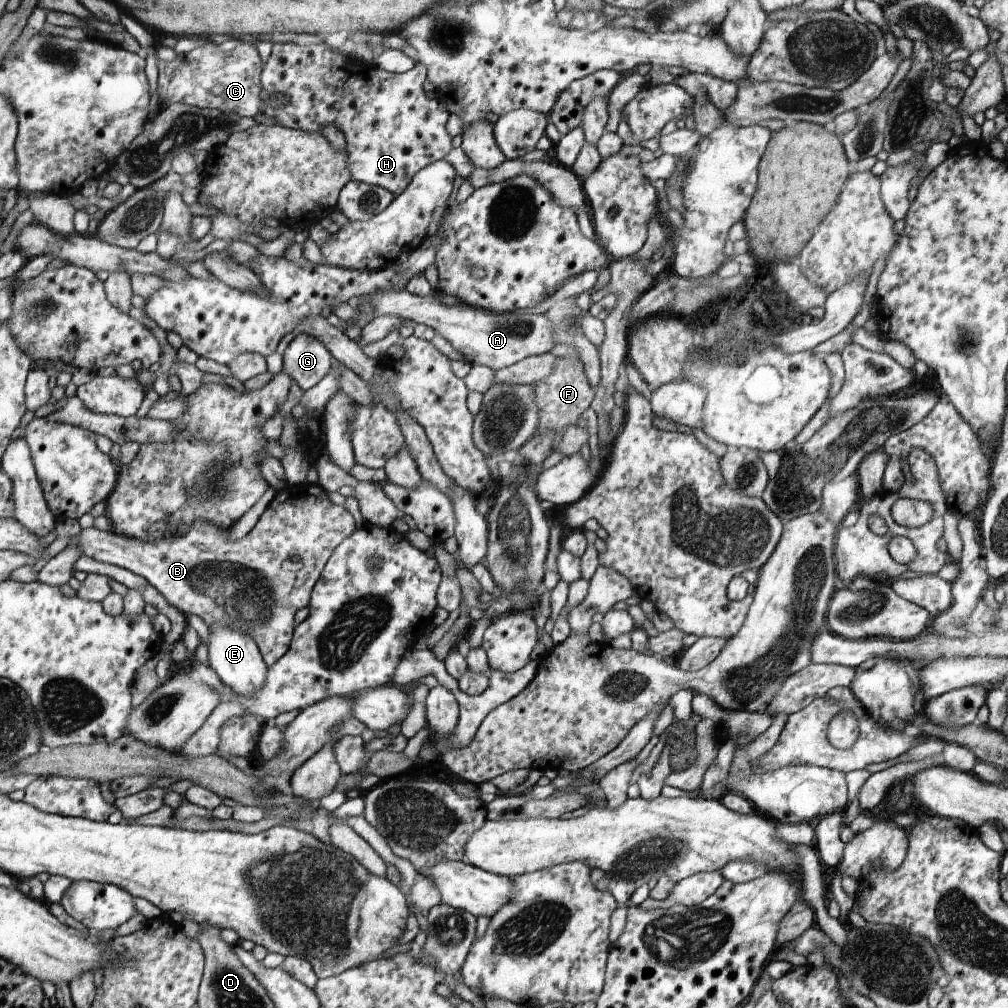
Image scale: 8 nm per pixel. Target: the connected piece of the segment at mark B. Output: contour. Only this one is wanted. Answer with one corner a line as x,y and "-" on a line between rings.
311,483
288,485
274,499
256,523
242,539
231,542
231,528
218,528
206,520
192,524
186,535
175,534
158,540
138,540
116,532
101,532
96,528
82,530
71,540
83,556
112,564
144,578
174,608
186,615
197,614
209,628
212,624
228,624
247,631
260,646
265,664
273,666
292,647
294,614
312,602
314,586
328,563
334,548
354,533
354,518
344,508
328,498
321,486

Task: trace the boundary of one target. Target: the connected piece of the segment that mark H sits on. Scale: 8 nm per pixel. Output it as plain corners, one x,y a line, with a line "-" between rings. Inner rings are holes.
273,42
271,56
265,63
261,80
262,100
265,102
262,113
268,118
277,119
278,125
288,128
321,133
328,124
338,126
346,140
348,168
352,172
350,180
389,189
395,197
406,190
418,171
444,159
453,150
452,137
446,132
448,110
438,100
426,96
426,68
417,62
409,71
391,73
378,68
378,65
346,58
325,42
305,46
-
274,93
290,94
290,104
276,109
276,102
271,100

